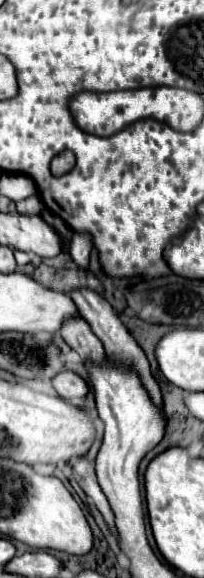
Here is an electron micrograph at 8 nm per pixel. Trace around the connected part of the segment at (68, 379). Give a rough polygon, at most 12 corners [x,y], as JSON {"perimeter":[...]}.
{"perimeter":[[62,371],[52,387],[62,399],[84,399],[88,383]]}

